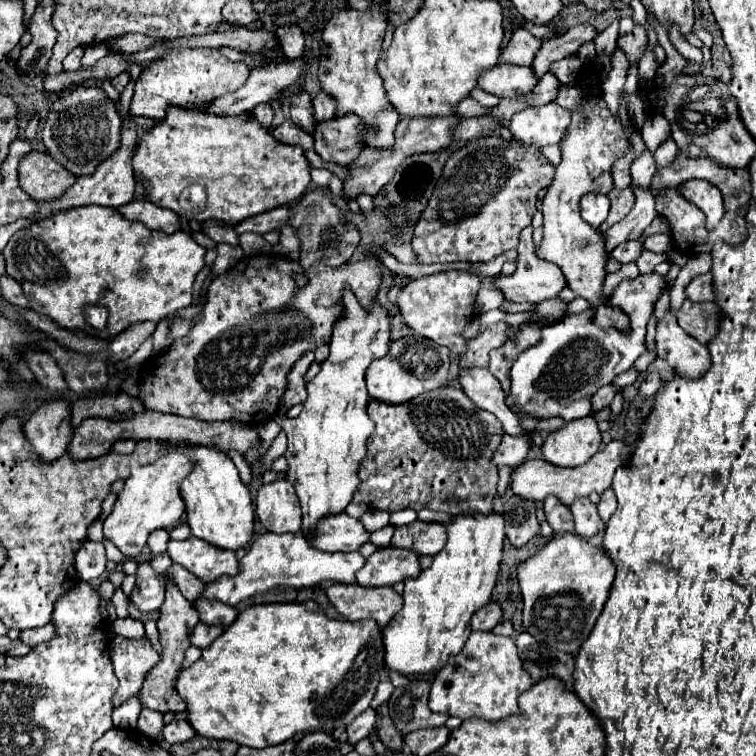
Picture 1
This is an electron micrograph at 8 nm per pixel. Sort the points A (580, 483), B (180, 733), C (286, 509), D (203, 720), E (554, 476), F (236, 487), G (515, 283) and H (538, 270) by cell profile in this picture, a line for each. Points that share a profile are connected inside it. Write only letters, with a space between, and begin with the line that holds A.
A E
B
C
D
F
G H

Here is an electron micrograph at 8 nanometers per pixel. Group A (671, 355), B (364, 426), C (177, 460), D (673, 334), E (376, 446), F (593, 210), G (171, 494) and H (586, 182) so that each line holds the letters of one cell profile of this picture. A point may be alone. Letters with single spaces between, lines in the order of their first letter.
A D
B
C G
E
F
H

